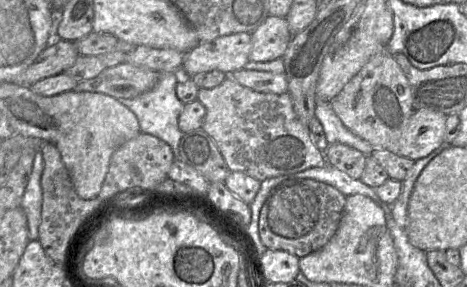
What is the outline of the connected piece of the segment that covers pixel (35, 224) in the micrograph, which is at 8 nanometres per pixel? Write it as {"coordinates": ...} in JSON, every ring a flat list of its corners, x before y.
{"coordinates":[[37,151,34,156,32,171,20,206,26,214,29,240,38,239,42,210,41,176,43,168,42,152]]}

